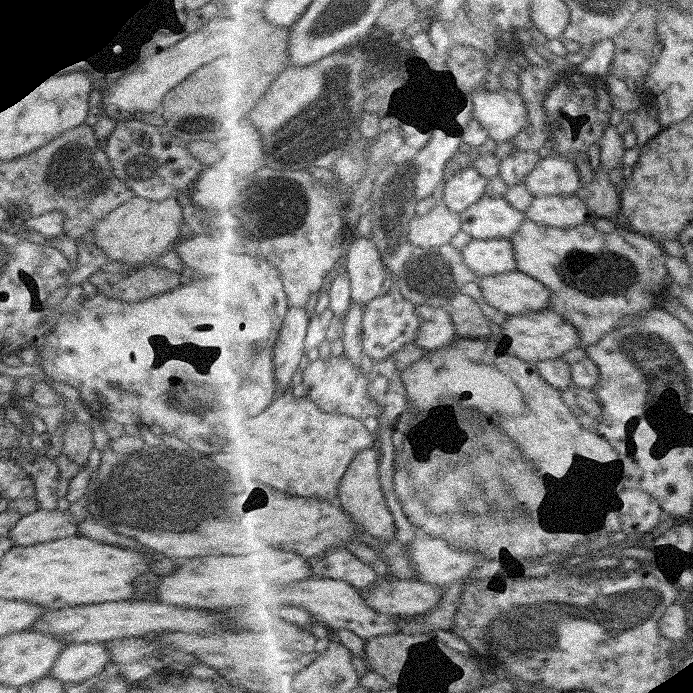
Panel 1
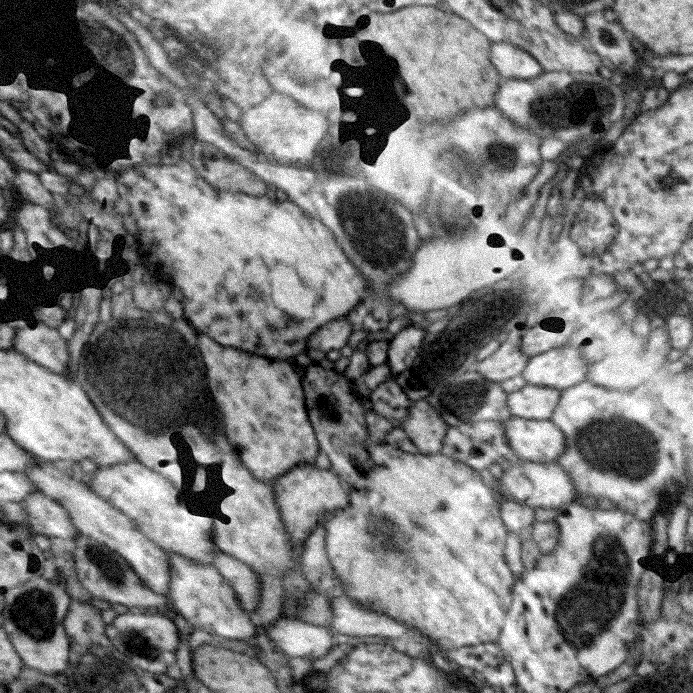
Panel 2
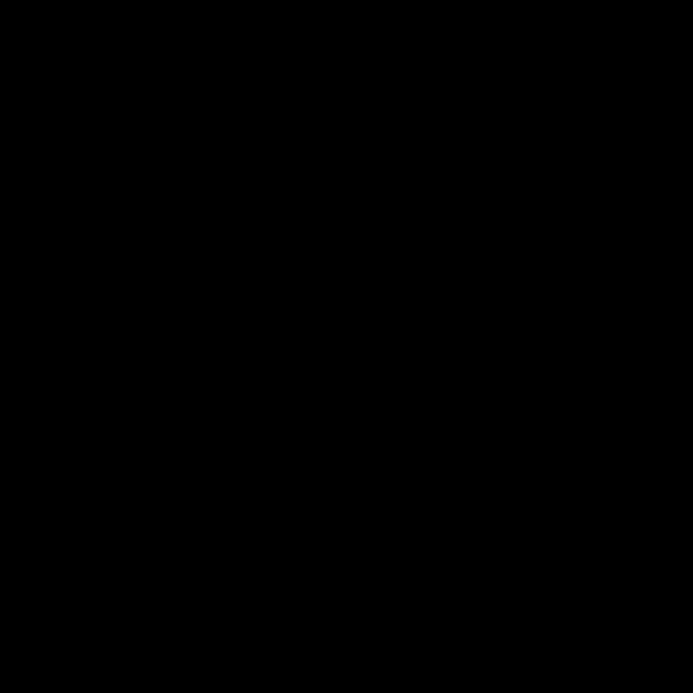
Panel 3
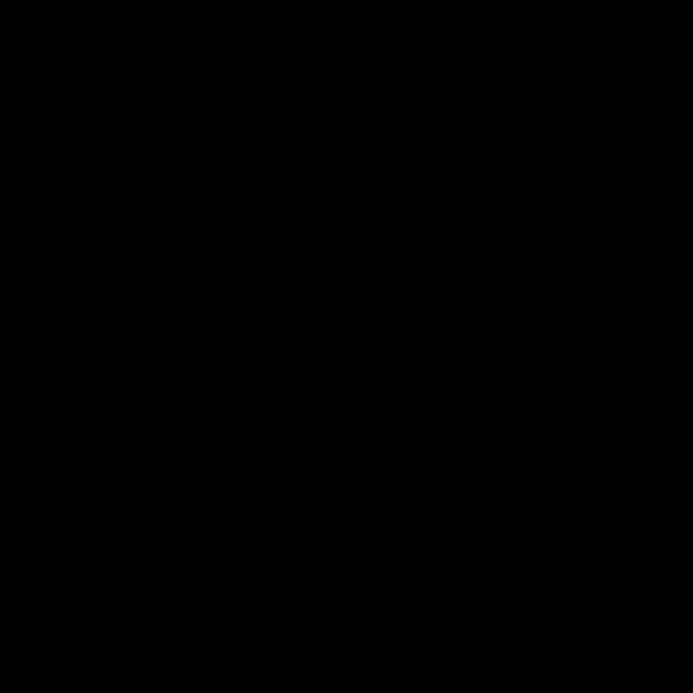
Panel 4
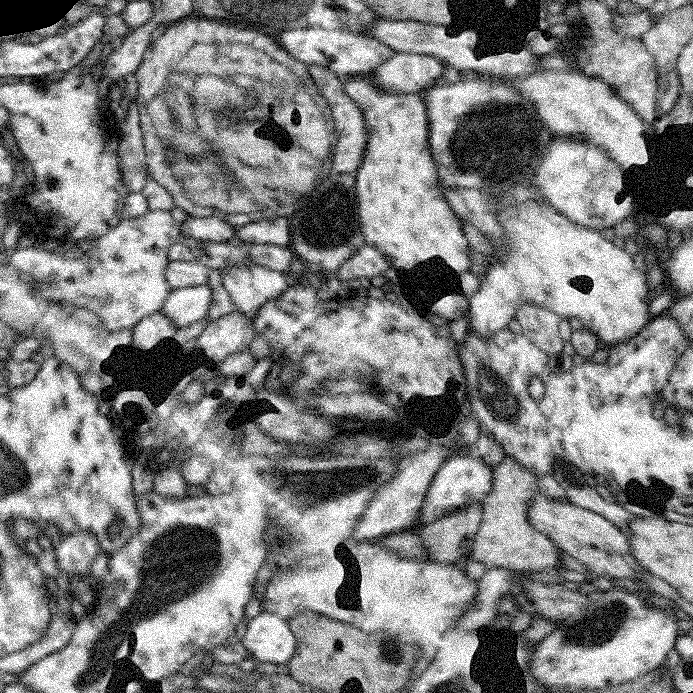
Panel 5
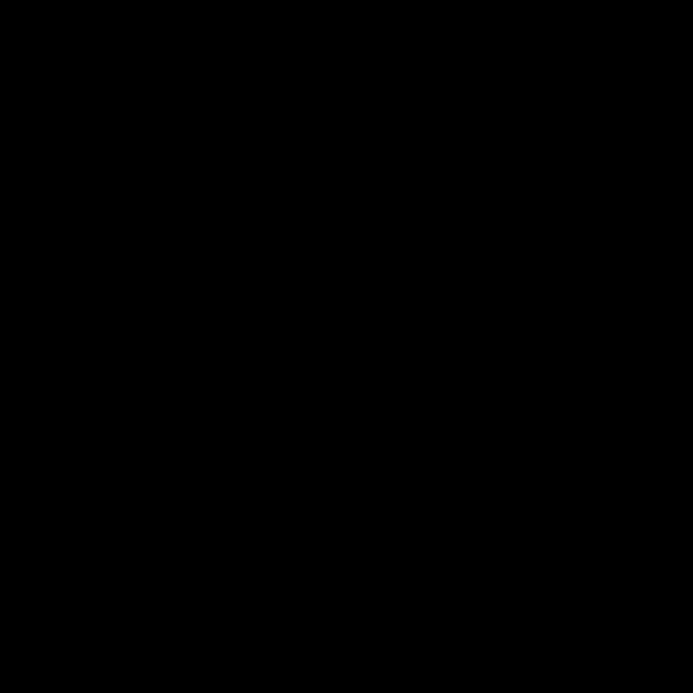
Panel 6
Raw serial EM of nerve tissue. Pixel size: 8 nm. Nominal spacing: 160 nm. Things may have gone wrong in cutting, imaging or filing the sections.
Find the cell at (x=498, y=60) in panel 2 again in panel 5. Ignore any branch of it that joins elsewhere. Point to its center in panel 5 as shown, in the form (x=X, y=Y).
(x=267, y=637)

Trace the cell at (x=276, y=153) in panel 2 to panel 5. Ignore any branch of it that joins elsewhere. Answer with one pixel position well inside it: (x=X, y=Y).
(x=503, y=536)

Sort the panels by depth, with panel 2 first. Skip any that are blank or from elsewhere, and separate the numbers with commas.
2, 1, 5

